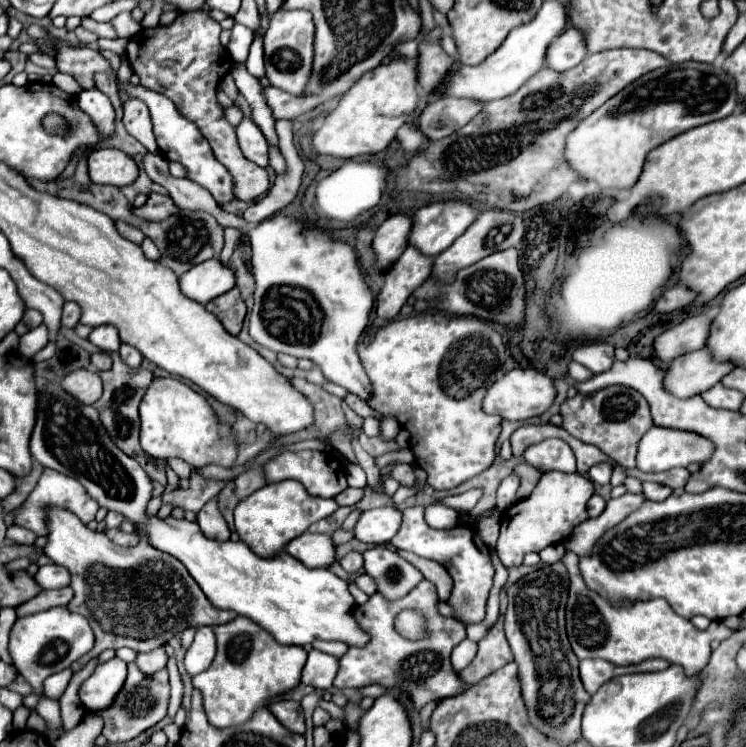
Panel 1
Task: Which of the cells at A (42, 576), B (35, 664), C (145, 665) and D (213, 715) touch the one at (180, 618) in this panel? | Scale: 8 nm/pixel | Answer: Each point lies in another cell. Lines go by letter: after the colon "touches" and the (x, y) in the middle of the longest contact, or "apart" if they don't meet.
A: touches (65, 569)
B: touches (91, 629)
C: touches (150, 649)
D: touches (226, 621)

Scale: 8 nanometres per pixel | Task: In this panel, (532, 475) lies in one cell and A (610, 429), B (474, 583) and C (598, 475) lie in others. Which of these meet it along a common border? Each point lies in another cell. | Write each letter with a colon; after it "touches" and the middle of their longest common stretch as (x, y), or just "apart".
A: apart
B: apart
C: apart

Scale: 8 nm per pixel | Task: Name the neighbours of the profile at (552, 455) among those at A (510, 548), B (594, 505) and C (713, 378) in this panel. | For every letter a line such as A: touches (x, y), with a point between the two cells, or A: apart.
A: touches (560, 471)
B: apart
C: apart

